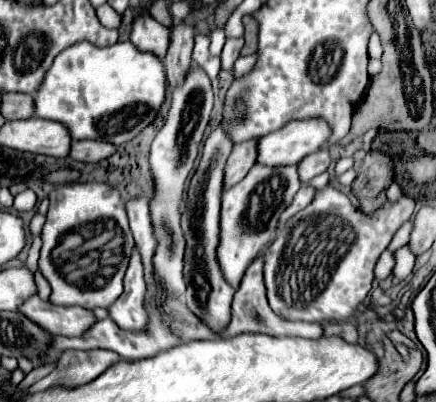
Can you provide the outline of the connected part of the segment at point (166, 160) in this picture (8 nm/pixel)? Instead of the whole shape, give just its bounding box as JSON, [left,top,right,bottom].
[151,63,213,295]

